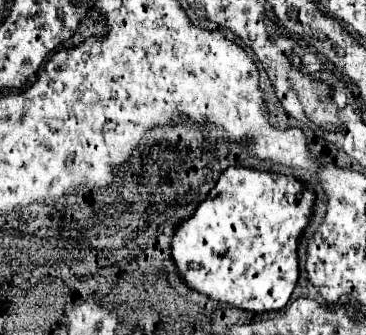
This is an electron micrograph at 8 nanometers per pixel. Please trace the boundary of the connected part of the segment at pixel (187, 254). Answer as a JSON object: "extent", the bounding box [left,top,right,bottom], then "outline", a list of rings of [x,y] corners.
{"extent":[170,167,314,313],"outline":[[[228,167],[196,211],[174,229],[170,251],[178,275],[184,279],[186,287],[224,305],[252,313],[280,311],[288,303],[298,281],[296,245],[310,221],[312,205],[314,193],[302,187],[302,183],[294,177],[252,171],[246,167]]]}

